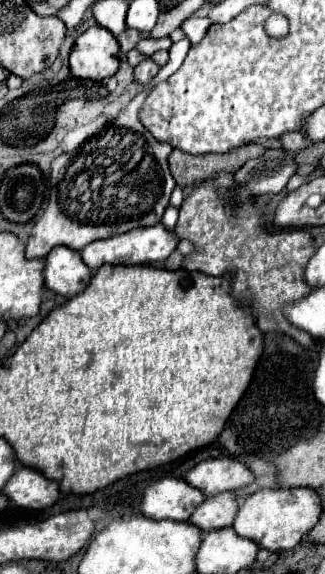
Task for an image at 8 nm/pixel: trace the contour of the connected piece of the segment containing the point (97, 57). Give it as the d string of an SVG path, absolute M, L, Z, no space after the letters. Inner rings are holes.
M94 25L84 31L70 53L70 71L78 79L102 81L120 69L120 47L114 35Z

